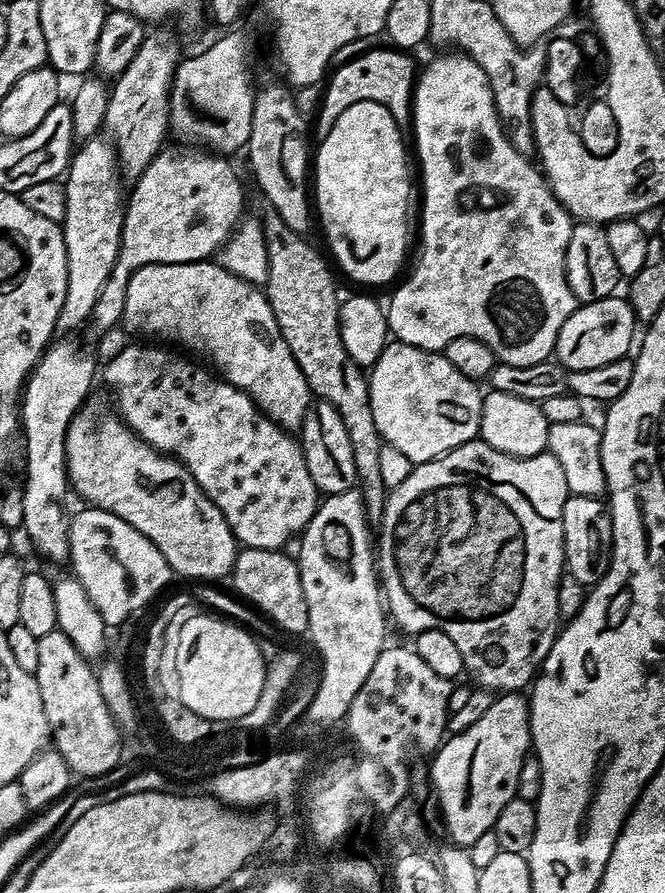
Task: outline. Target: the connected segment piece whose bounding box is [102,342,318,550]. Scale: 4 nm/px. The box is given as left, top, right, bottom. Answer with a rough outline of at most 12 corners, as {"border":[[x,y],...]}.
{"border":[[203,363],[102,368],[120,419],[188,467],[243,547],[315,514],[304,449]]}

